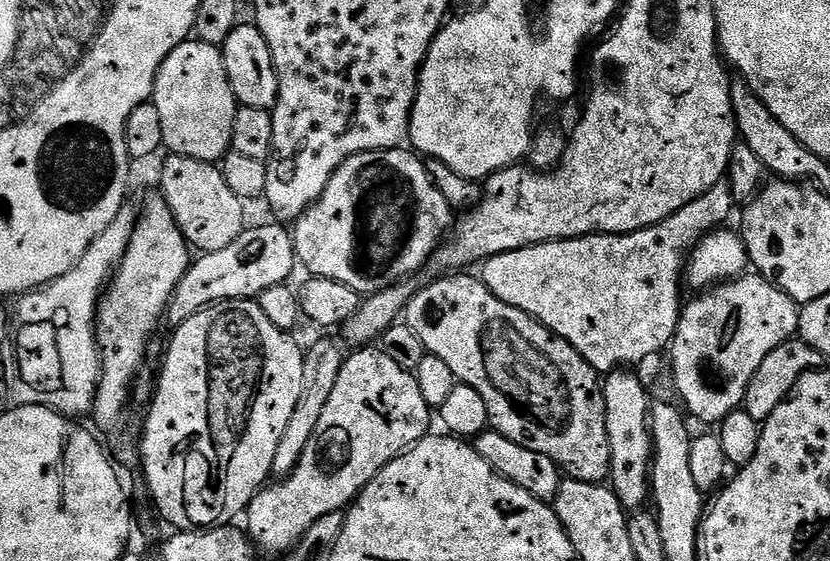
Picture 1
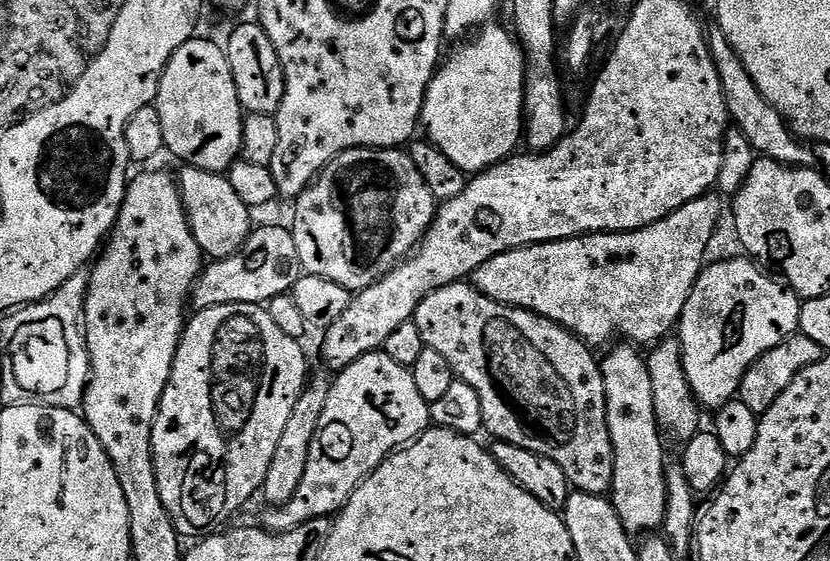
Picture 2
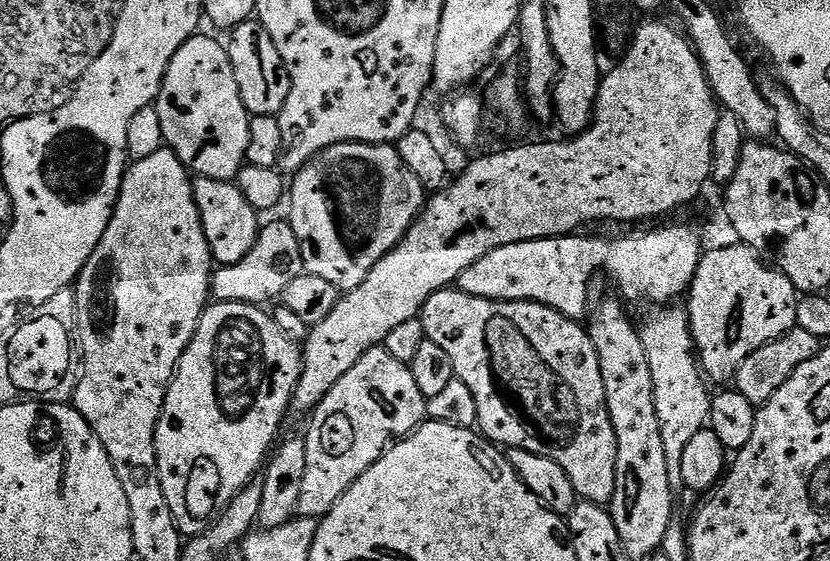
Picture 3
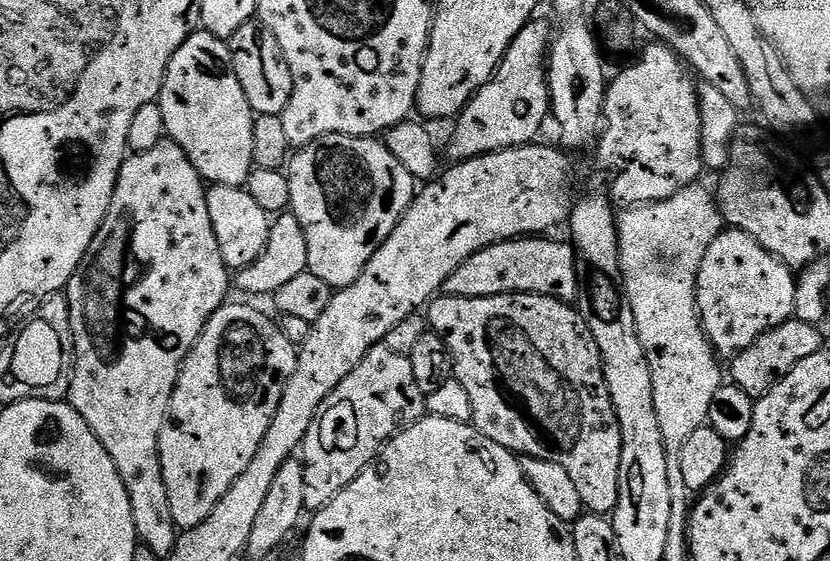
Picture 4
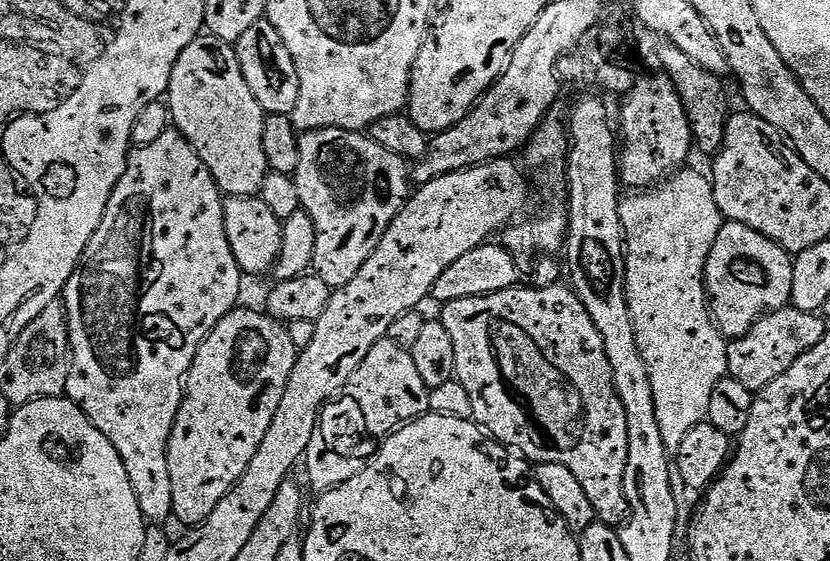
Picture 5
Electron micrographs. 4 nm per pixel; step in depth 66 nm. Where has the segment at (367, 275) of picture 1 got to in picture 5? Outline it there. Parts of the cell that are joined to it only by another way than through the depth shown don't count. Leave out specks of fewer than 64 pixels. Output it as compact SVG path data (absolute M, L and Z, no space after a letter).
M323 128L300 136L300 161L294 179L300 191L303 211L308 212L314 222L316 237L311 271L322 278L328 288L335 290L346 286L346 282L350 282L350 278L354 278L354 274L366 266L366 258L374 254L390 222L394 222L408 201L409 165L398 154L390 154L390 150L378 146L371 135L341 128Z

